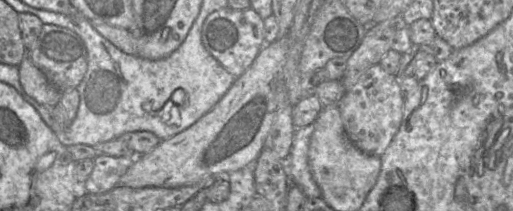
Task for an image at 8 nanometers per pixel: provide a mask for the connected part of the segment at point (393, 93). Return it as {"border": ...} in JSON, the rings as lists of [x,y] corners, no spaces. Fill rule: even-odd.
{"border":[[[379,63],[368,68],[337,105],[349,140],[367,154],[382,156],[402,123],[404,101],[396,75],[385,71]]]}

